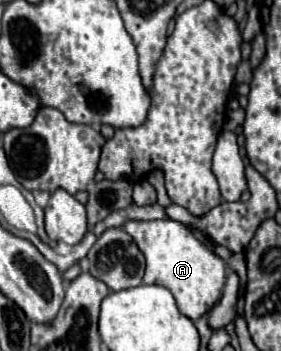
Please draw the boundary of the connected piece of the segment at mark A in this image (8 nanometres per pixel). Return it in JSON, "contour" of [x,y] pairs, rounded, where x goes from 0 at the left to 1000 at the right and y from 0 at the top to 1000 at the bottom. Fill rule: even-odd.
{"contour":[[[470,624],[448,630],[441,658],[484,687],[491,709],[520,732],[512,806],[555,806],[598,818],[633,863],[641,892],[683,915],[733,897],[762,875],[797,818],[804,749],[676,647],[612,624],[569,624],[569,630]]]}

